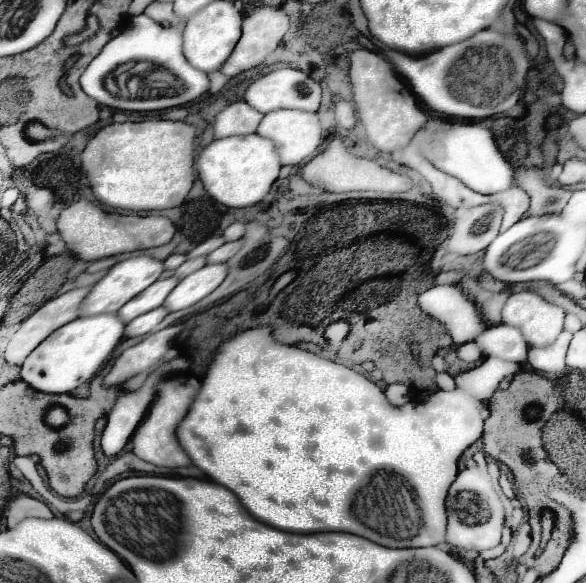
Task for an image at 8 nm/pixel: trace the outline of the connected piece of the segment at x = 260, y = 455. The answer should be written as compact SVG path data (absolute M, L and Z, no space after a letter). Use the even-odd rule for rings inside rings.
M260 326L236 334L218 348L202 380L202 390L178 428L178 438L192 462L214 482L232 490L260 522L292 532L350 532L380 546L420 548L446 542L446 496L456 480L460 454L482 436L484 418L480 416L480 406L480 400L466 400L466 418L462 420L450 416L454 414L452 410L428 406L428 402L396 408L386 400L384 390L360 372L296 346L276 342L268 328ZM376 468L402 474L416 490L416 504L424 524L412 540L380 540L376 532L368 532L364 524L356 524L356 516L348 512L348 492L360 484L360 476L368 476ZM344 472L358 478L338 478Z

